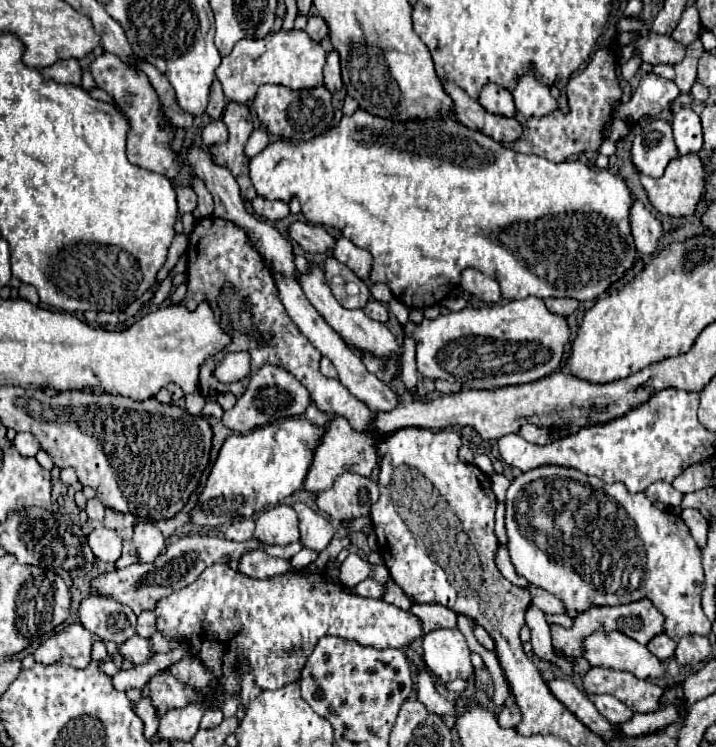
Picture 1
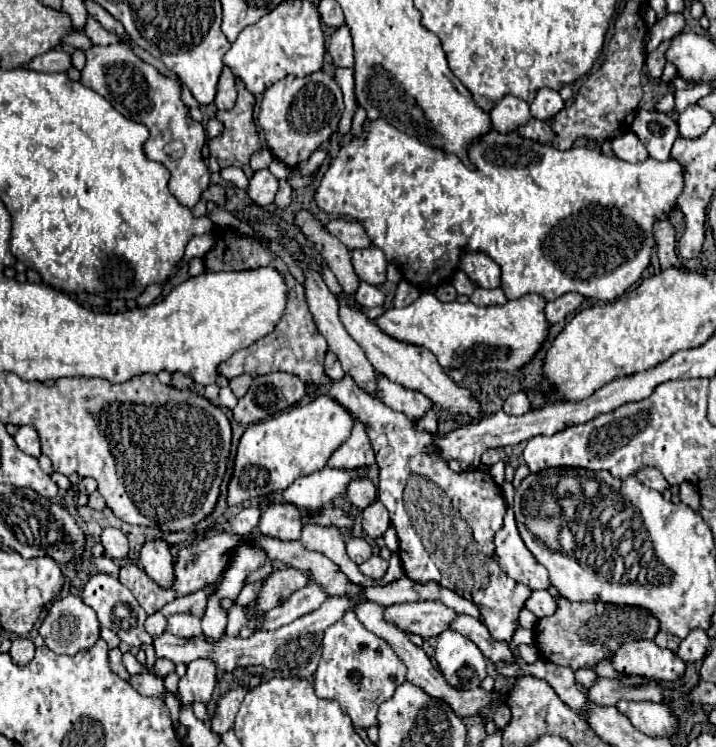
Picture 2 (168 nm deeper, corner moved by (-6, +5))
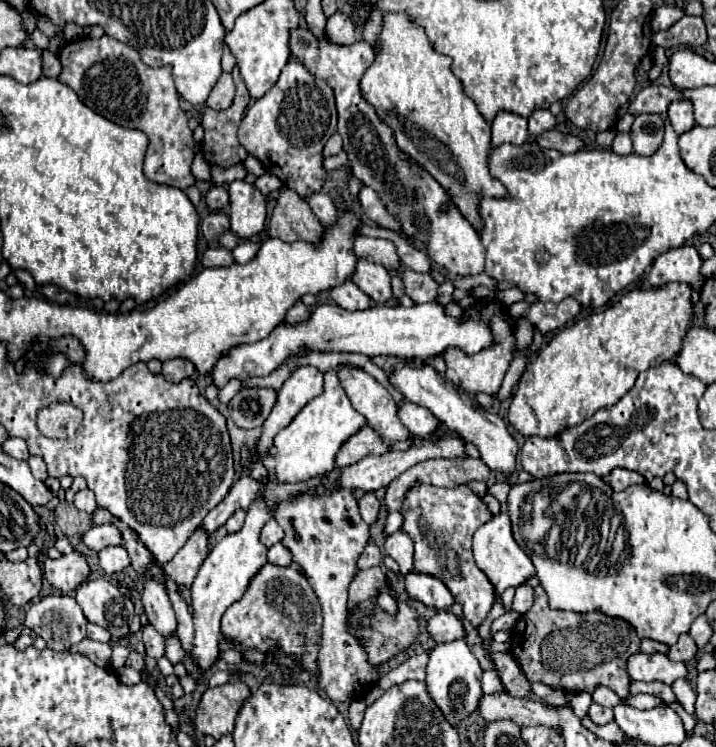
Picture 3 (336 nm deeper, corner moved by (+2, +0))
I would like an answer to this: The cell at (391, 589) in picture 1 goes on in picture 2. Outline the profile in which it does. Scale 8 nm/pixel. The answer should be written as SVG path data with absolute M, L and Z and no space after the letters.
M506 703L498 705L498 709L496 709L496 713L494 713L494 723L496 723L496 727L498 727L498 729L504 729L504 725L508 725L510 717L512 717L512 715L510 715L508 705L506 705Z

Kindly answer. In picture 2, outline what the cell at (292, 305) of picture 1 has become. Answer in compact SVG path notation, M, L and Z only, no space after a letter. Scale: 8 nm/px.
M378 375L378 395L384 405L388 405L394 411L404 413L408 419L412 419L416 423L432 409L432 401L426 395L406 389L406 387L386 379L384 375Z

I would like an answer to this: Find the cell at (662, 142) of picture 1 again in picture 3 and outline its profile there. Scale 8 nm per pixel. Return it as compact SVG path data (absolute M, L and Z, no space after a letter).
M640 114L632 128L630 128L630 136L634 142L634 152L640 156L652 156L664 138L664 124L662 124L662 116L658 114Z

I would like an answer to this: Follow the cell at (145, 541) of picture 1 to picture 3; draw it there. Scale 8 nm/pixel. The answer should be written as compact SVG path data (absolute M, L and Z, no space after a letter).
M146 576L142 590L142 604L148 616L148 622L162 634L170 634L176 630L176 616L172 604L168 600L168 592L160 580L154 576Z

